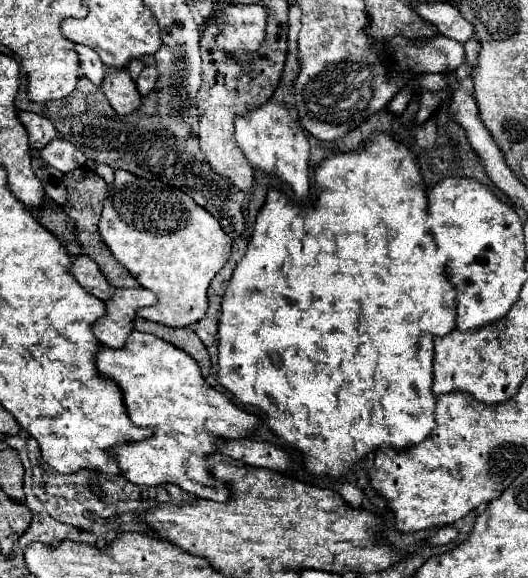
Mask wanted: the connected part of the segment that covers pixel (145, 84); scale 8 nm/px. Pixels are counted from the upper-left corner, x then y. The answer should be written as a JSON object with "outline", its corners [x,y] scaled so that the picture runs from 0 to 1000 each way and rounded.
{"outline":[[[271,116],[271,123],[267,123],[267,130],[263,130],[263,137],[259,137],[259,154],[263,154],[263,161],[271,164],[271,168],[278,168],[286,157],[290,157],[290,151],[294,151],[294,140],[297,140],[297,119],[294,116]]]}

